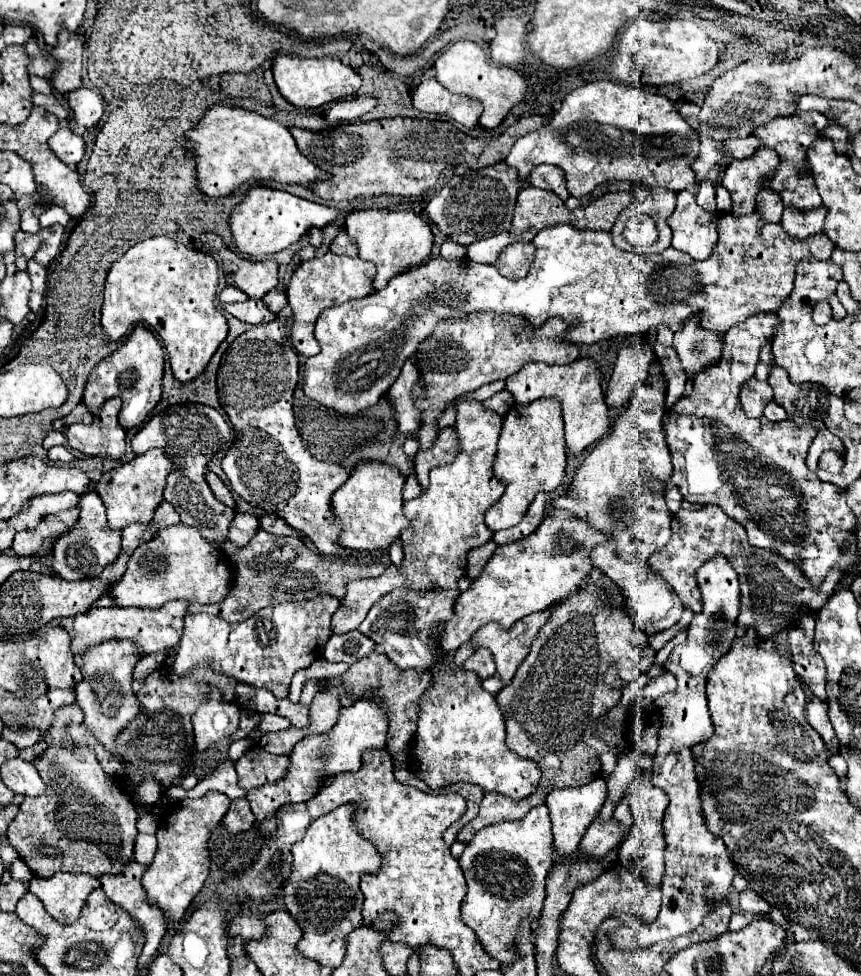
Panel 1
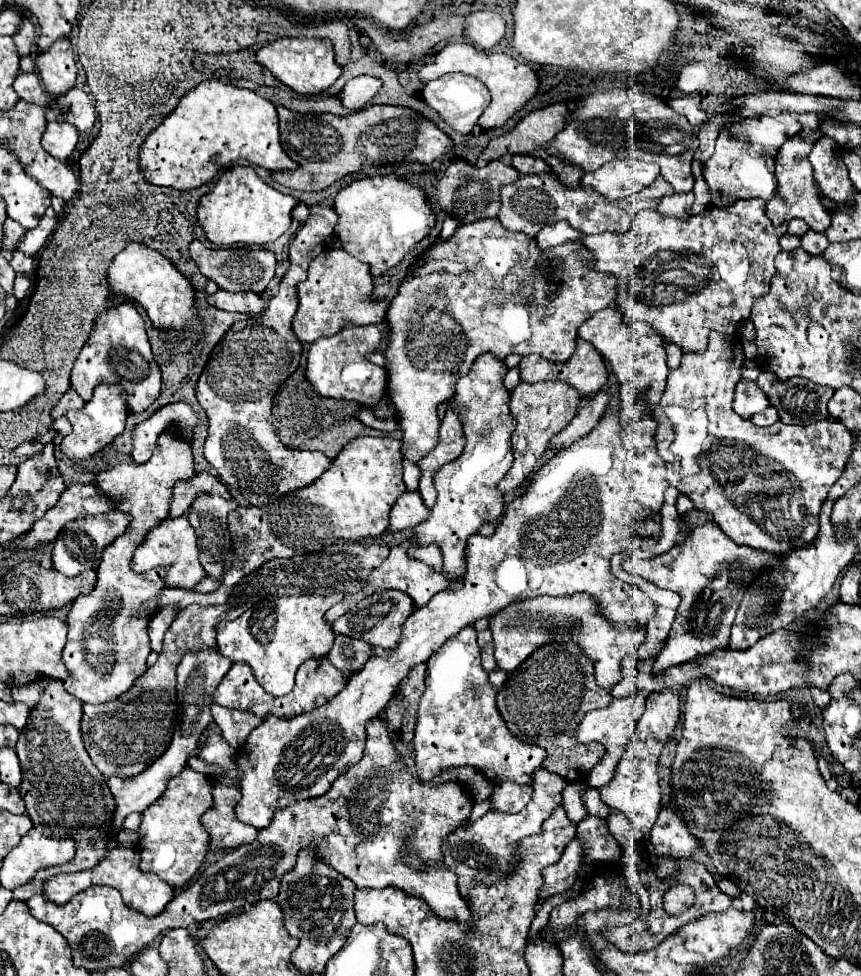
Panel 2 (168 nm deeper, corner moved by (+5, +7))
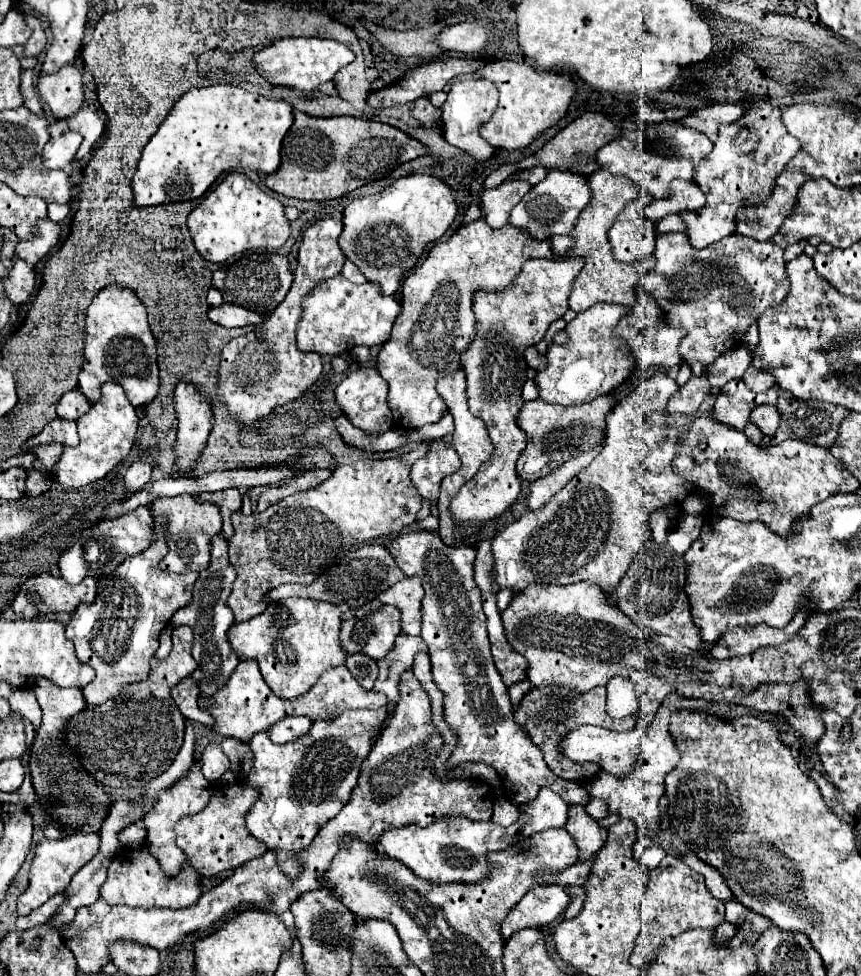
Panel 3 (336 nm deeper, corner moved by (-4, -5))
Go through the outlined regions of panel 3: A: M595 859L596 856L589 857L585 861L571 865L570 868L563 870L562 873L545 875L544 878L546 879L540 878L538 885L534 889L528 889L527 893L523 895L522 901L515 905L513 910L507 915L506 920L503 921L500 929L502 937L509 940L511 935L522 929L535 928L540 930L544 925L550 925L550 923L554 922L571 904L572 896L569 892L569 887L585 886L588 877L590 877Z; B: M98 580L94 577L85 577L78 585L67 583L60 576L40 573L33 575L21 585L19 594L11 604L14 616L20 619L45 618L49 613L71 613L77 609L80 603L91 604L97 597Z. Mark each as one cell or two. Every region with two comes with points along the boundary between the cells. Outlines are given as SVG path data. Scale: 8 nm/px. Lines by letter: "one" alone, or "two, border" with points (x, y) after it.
A: two, border (538, 884), (556, 881), (568, 887)
B: one

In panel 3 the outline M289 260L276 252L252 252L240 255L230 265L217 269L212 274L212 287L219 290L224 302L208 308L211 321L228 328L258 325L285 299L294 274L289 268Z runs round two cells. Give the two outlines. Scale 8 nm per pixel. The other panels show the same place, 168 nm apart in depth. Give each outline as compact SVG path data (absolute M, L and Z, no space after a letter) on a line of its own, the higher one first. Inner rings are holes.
M252 252L240 255L230 265L217 269L212 274L212 287L219 290L224 302L241 305L265 317L270 315L285 299L294 274L289 268L289 260L276 252Z
M223 302L218 306L208 308L208 316L211 321L228 328L245 327L245 325L258 325L262 323L265 316L246 309L241 305Z

